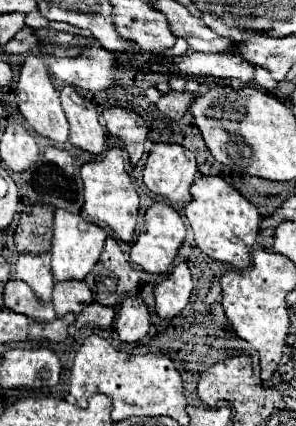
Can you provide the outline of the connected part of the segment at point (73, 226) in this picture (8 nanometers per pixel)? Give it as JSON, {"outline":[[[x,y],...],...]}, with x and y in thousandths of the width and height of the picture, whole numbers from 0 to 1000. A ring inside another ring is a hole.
{"outline":[[[193,491],[186,514],[179,514],[179,580],[172,580],[172,603],[179,603],[172,627],[179,627],[186,664],[233,660],[233,655],[274,660],[307,636],[307,627],[334,613],[355,561],[361,561],[355,538],[341,538],[314,523],[294,523],[280,509],[253,505],[253,500]]]}

